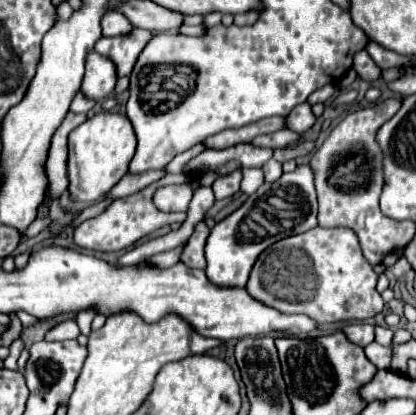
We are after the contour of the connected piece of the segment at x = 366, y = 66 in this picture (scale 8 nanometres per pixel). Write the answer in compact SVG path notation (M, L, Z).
M358 51L354 55L354 69L356 69L356 73L358 73L360 79L370 81L370 83L376 81L382 75L380 67L370 59L370 55L366 51Z

